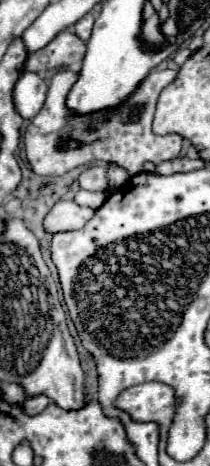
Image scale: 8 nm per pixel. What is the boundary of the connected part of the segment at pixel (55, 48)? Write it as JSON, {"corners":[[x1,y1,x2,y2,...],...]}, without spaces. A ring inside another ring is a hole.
{"corners":[[62,31,44,49,30,53,24,69,42,73,48,69,68,67,68,65,80,61,84,57,84,53,86,53,86,43,80,41,74,33]]}

